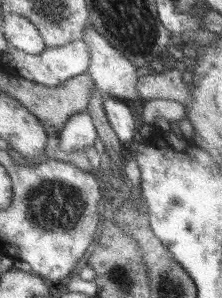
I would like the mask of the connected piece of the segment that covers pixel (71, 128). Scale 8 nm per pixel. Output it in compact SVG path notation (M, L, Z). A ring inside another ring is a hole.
M77 113L67 119L60 130L59 148L65 153L88 152L88 148L94 146L99 132L94 124L92 116L85 113Z

